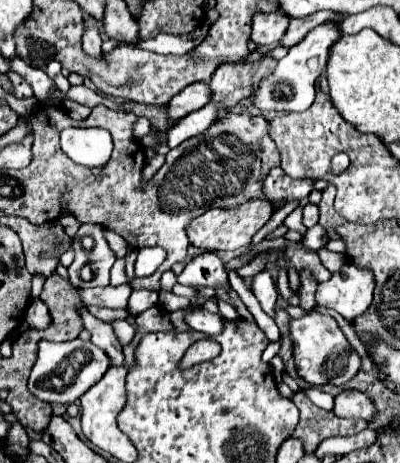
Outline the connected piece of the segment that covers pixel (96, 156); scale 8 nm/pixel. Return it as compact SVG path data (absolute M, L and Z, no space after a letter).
M64 129L60 133L60 145L74 163L86 167L104 167L112 153L112 137L106 129Z

